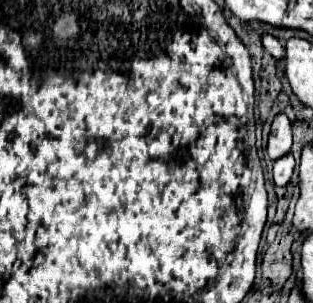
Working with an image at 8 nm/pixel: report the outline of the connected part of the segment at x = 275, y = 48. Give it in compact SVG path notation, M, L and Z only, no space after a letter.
M262 36L262 44L264 44L266 52L268 52L274 60L278 60L278 62L284 60L284 56L286 56L286 48L284 48L274 36Z

